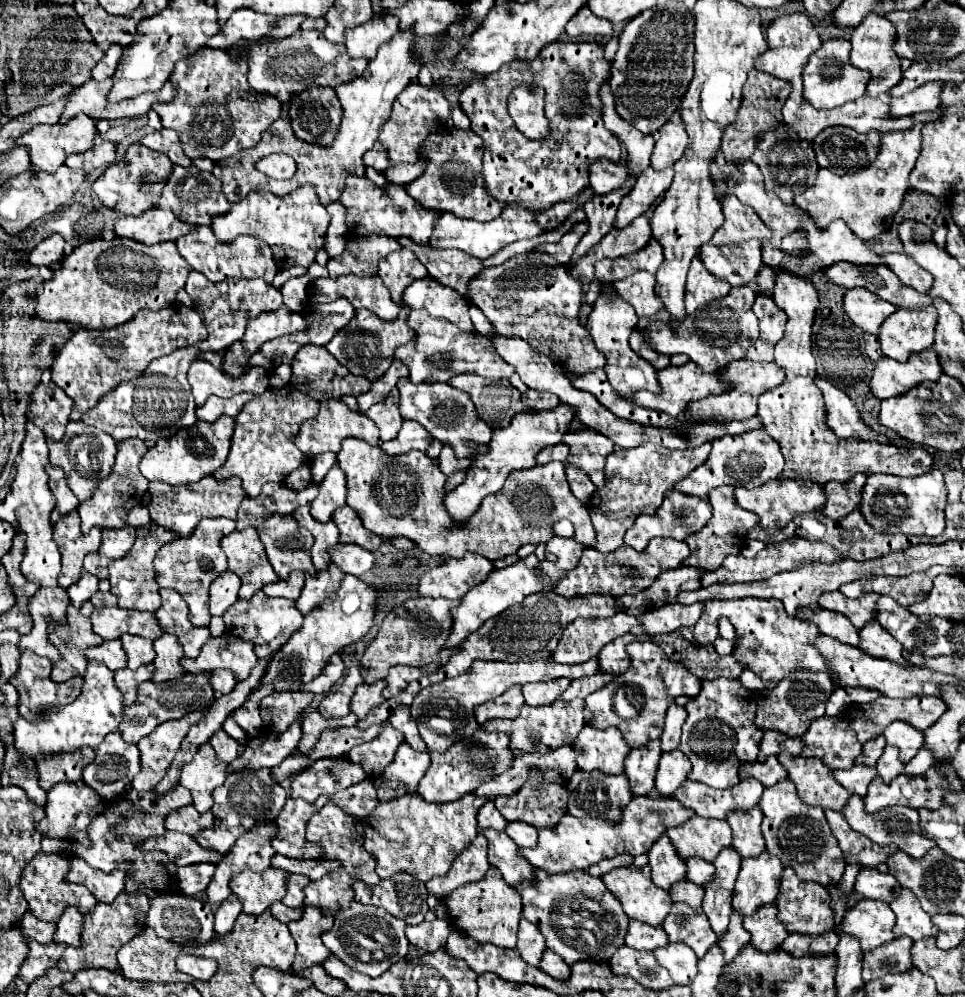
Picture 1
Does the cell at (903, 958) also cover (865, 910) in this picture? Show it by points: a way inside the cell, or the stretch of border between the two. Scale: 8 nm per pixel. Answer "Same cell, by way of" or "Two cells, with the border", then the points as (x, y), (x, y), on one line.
Two cells, with the border (865, 954), (867, 952), (873, 951), (874, 949), (880, 948), (882, 945), (888, 944), (895, 938)

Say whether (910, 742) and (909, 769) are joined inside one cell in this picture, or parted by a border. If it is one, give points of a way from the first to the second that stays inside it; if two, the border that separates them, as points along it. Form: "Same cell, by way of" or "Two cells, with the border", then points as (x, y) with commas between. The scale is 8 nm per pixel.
Two cells, with the border (905, 764), (908, 761), (911, 761), (919, 753), (919, 750), (923, 746)

